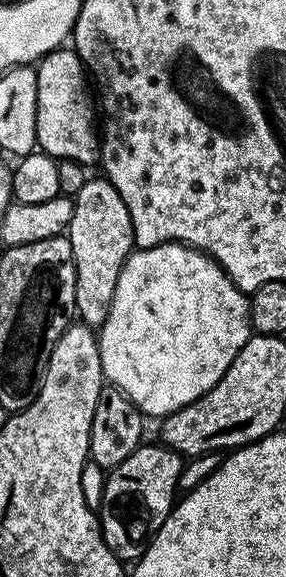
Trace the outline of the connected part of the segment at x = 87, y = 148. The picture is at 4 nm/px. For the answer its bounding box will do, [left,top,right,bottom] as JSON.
[35,49,99,168]

